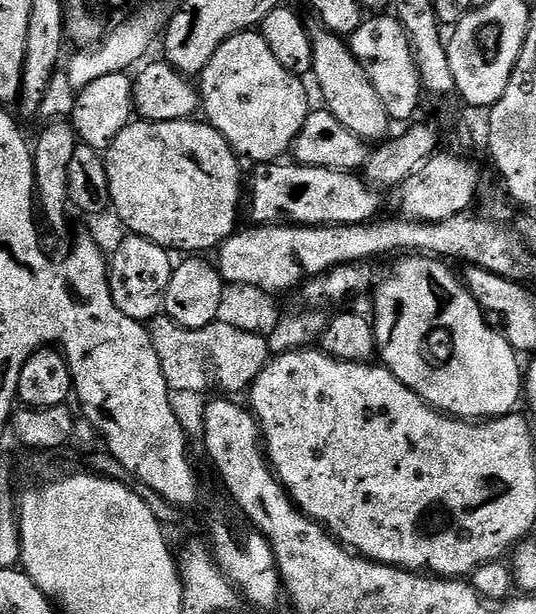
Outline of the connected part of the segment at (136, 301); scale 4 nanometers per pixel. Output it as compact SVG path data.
M131 234L122 238L118 248L110 253L108 266L111 297L122 314L145 323L163 311L164 292L168 289L174 267L172 256L169 249L150 242L150 238Z

